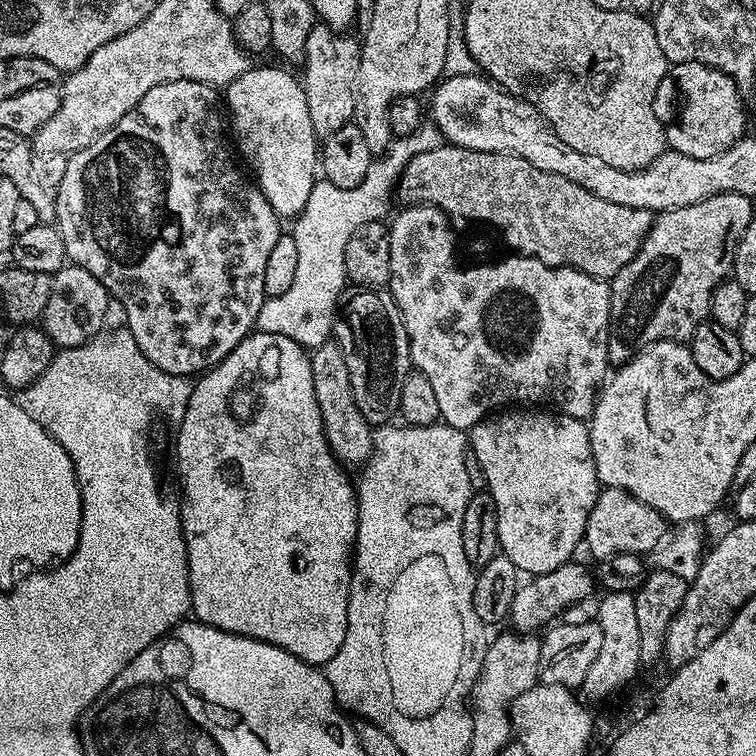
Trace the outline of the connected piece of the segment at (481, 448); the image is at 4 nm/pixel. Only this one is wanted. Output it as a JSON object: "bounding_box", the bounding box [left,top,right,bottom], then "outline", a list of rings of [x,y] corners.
{"bounding_box":[470,410,602,577],"outline":[[[500,410],[495,414],[489,414],[484,419],[478,421],[470,430],[470,451],[478,458],[478,462],[484,471],[484,482],[487,492],[494,498],[494,506],[498,510],[498,542],[500,543],[499,551],[521,573],[529,577],[541,576],[550,570],[558,570],[558,566],[569,563],[576,552],[576,547],[581,547],[586,522],[590,518],[590,510],[594,506],[596,497],[602,491],[600,479],[596,476],[596,467],[592,457],[592,447],[588,437],[588,425],[583,420],[576,420],[572,416],[567,416],[565,412],[555,410],[516,410],[520,412],[508,412],[512,410]]]}

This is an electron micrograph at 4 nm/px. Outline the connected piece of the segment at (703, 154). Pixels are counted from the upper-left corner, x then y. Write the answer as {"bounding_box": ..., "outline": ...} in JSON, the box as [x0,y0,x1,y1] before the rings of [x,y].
{"bounding_box":[666,60,744,158],"outline":[[[687,60],[681,64],[673,64],[670,68],[671,79],[676,79],[676,88],[680,91],[680,117],[666,128],[666,144],[678,154],[686,154],[690,158],[714,158],[734,142],[744,139],[744,100],[740,97],[741,85],[735,84],[725,72],[706,66],[697,60]]]}

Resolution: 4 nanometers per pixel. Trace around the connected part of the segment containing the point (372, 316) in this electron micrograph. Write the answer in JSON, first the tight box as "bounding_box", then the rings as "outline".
{"bounding_box":[332,290,414,426],"outline":[[[356,290],[353,293],[353,296],[345,295],[337,307],[336,320],[332,323],[332,336],[342,350],[346,370],[350,370],[350,386],[354,390],[354,402],[358,410],[362,410],[369,425],[384,426],[397,419],[402,402],[402,386],[414,370],[410,342],[406,326],[402,322],[402,314],[394,302],[391,291]]]}

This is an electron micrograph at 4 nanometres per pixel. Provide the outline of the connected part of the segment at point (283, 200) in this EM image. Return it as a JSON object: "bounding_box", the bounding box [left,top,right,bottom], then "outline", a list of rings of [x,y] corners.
{"bounding_box":[226,66,318,218],"outline":[[[252,66],[247,72],[234,78],[234,82],[226,85],[226,92],[228,92],[226,112],[230,117],[230,132],[231,135],[232,132],[236,135],[235,147],[238,152],[240,147],[245,162],[252,167],[251,175],[254,177],[256,187],[262,190],[262,194],[270,202],[277,216],[281,218],[299,216],[310,198],[310,190],[318,179],[318,137],[310,122],[310,109],[306,107],[303,83],[280,68]]]}

